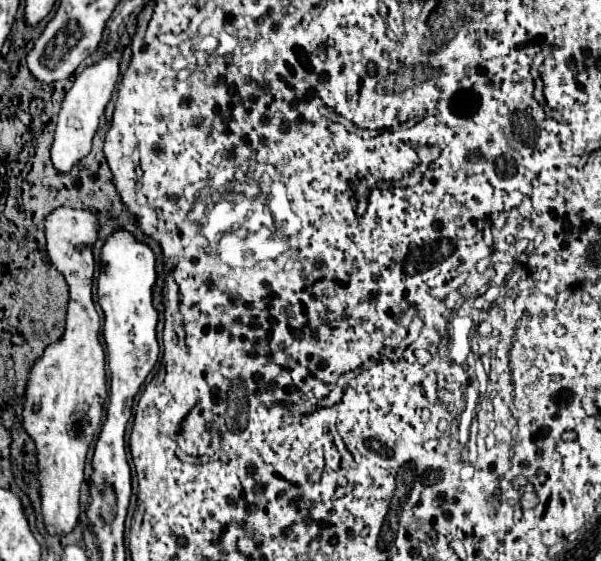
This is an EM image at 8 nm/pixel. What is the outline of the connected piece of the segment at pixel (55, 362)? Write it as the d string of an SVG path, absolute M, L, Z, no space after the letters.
M55 209L45 223L47 251L51 263L63 273L71 299L67 309L67 325L61 341L49 345L43 357L33 365L25 391L23 427L37 445L39 481L41 481L41 509L49 533L71 533L78 523L79 487L83 483L83 469L89 445L101 426L107 398L105 351L99 340L100 316L91 299L93 285L93 245L99 233L97 213L89 209Z

